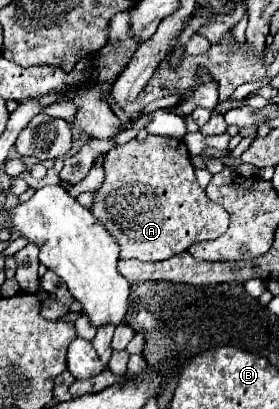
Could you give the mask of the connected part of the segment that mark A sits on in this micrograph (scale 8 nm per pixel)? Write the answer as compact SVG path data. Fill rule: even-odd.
M148 135L146 141L128 141L126 145L118 145L104 157L106 181L94 193L96 203L92 207L94 215L104 223L108 233L120 243L122 259L138 259L138 261L164 261L174 257L176 253L184 253L190 245L216 239L224 235L228 229L228 213L224 207L216 205L208 199L204 189L196 183L194 167L188 155L188 149L182 139Z

